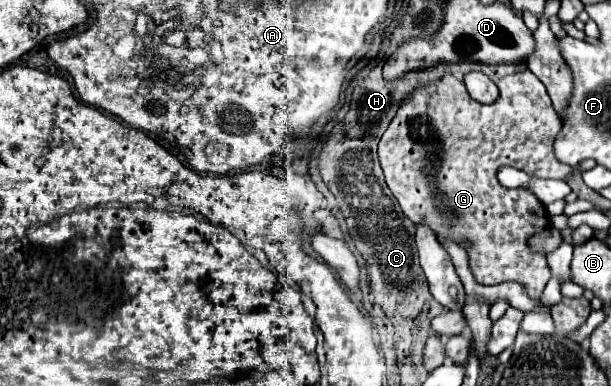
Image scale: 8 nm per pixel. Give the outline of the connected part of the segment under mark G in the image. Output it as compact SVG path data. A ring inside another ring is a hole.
M521 71L503 77L497 87L501 95L493 105L475 103L467 93L465 83L451 73L415 89L401 101L397 115L379 141L377 155L387 187L413 223L425 221L439 239L453 239L455 243L461 243L463 239L471 241L471 249L467 251L469 267L481 285L517 281L527 289L531 299L539 299L551 279L551 271L547 259L527 247L527 239L549 227L549 215L531 191L501 187L497 181L497 169L511 165L533 173L535 177L567 179L571 167L559 163L553 153L553 143L561 129L561 117L553 109L543 83L531 71Z

